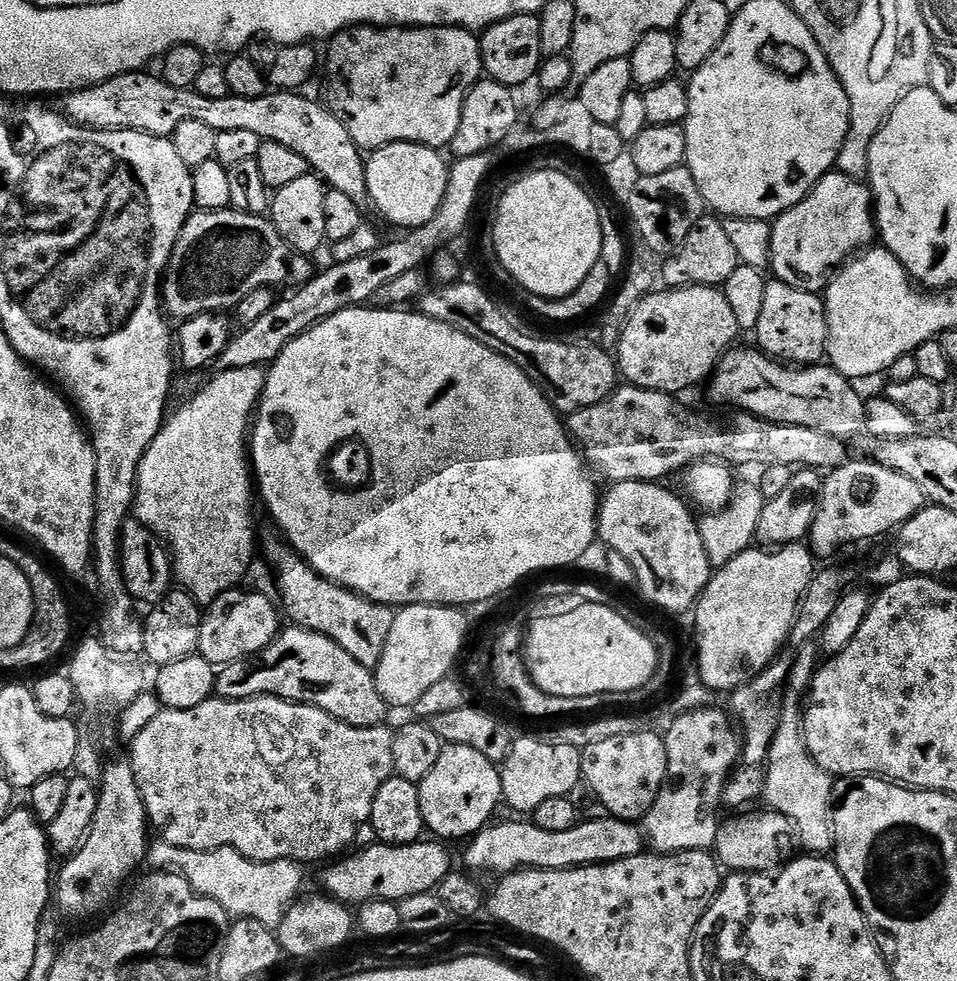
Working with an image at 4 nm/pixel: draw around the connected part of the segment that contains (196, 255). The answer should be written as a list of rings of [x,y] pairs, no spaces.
[[[239,210],[193,211],[162,277],[163,311],[176,322],[207,312],[227,313],[259,288],[279,290],[283,284],[305,284],[314,275],[308,260],[307,255],[293,252],[271,219],[263,215]]]

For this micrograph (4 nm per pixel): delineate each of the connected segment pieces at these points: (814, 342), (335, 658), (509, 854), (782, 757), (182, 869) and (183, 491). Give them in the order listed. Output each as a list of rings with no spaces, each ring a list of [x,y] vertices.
[[[775,278],[764,286],[762,314],[754,329],[755,343],[765,356],[789,366],[811,366],[825,359],[828,347],[828,316],[819,295]]]
[[[288,626],[266,650],[268,660],[249,658],[223,665],[216,678],[217,697],[249,700],[252,696],[277,696],[293,704],[313,704],[334,718],[355,728],[379,728],[390,713],[376,685],[376,677],[366,666],[354,662],[342,646],[317,632]]]
[[[605,815],[603,818],[588,818],[577,822],[570,830],[542,830],[538,825],[524,818],[504,820],[501,824],[489,823],[488,827],[476,833],[467,843],[464,854],[464,865],[475,872],[518,872],[526,868],[545,868],[546,870],[562,870],[563,868],[581,868],[586,864],[609,864],[622,858],[634,858],[645,851],[646,841],[641,825],[630,820],[618,820],[615,816]]]
[[[804,646],[799,649],[800,657],[797,658],[796,664],[791,665],[788,673],[788,683],[782,689],[782,711],[780,721],[776,727],[774,738],[770,742],[768,750],[768,762],[764,765],[764,790],[762,800],[769,809],[778,814],[785,815],[795,828],[795,839],[798,841],[799,847],[808,854],[824,854],[833,847],[834,833],[832,831],[832,821],[830,819],[830,804],[828,808],[828,799],[832,796],[832,777],[826,770],[822,770],[822,766],[818,766],[818,762],[814,762],[814,758],[808,753],[808,747],[804,741],[804,714],[806,707],[806,697],[810,691],[812,678],[816,674],[818,667],[818,659],[816,660],[816,652],[812,646]]]
[[[157,839],[149,847],[146,860],[149,865],[152,863],[153,869],[175,870],[185,876],[198,895],[218,901],[229,917],[257,920],[273,930],[280,927],[282,918],[301,895],[300,887],[304,884],[304,872],[300,869],[303,867],[297,861],[258,862],[246,858],[233,848],[186,850]]]
[[[263,367],[243,368],[242,370],[226,370],[216,372],[213,380],[193,398],[189,404],[184,404],[176,413],[164,421],[160,432],[150,442],[142,462],[138,466],[136,475],[136,502],[134,505],[135,519],[140,520],[148,528],[153,529],[157,536],[170,549],[174,565],[174,576],[179,587],[195,598],[197,604],[207,606],[212,604],[224,592],[230,592],[241,583],[240,579],[248,572],[252,564],[252,547],[256,544],[256,532],[252,529],[252,496],[254,500],[254,480],[250,475],[250,425],[254,420],[254,413],[260,403],[260,396],[264,393],[264,378],[266,372]]]

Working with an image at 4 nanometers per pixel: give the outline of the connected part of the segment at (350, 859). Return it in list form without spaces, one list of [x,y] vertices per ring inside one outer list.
[[[421,838],[415,844],[372,842],[361,852],[353,851],[329,863],[324,872],[323,891],[333,900],[349,906],[367,904],[370,900],[399,902],[414,894],[433,891],[454,868],[451,854],[443,847],[447,848],[432,838]]]

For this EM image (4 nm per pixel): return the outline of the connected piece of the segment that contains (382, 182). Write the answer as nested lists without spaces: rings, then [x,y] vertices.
[[[394,142],[375,149],[364,165],[368,200],[400,230],[411,230],[428,224],[442,206],[448,185],[449,161],[444,161],[439,151],[421,144]]]

